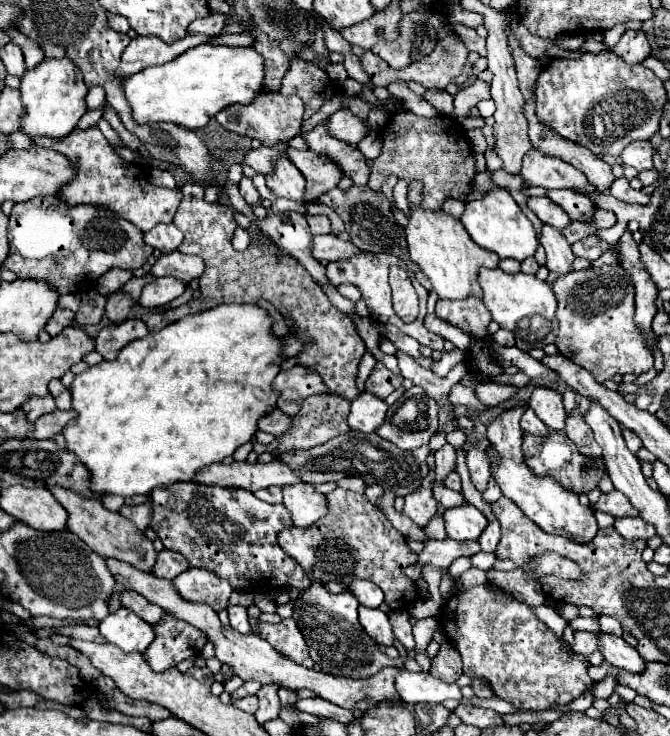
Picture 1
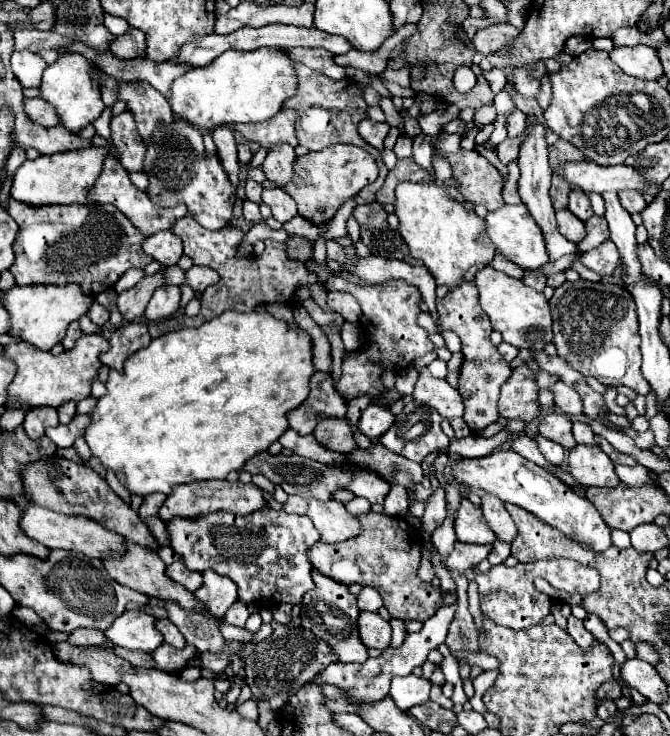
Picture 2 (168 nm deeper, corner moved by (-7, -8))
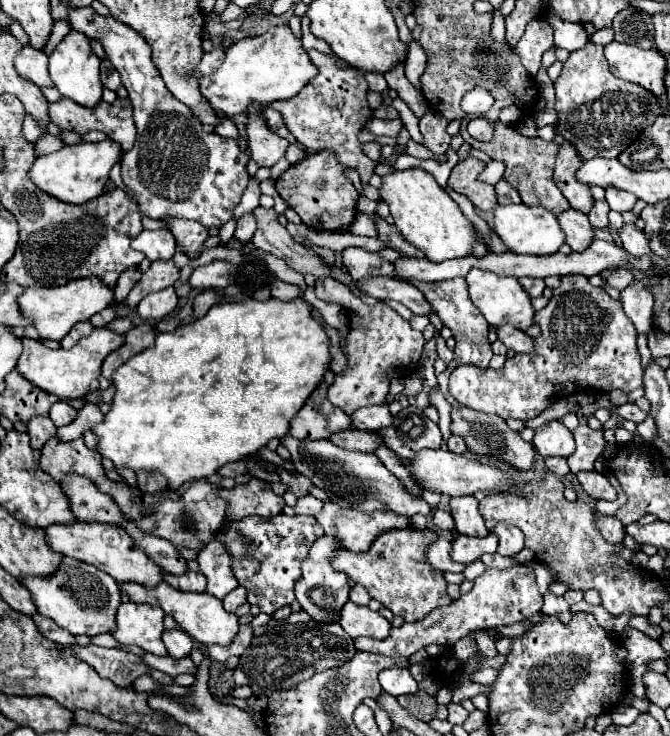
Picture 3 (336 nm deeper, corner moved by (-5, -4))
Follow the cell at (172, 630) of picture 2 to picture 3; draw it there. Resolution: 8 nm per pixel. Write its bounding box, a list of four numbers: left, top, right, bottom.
[163,628,191,658]

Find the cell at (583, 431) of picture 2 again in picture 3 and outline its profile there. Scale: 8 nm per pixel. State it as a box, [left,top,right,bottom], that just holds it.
[567,424,605,472]

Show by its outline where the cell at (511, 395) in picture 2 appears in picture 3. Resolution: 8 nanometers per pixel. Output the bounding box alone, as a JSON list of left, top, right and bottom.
[449,276,643,420]

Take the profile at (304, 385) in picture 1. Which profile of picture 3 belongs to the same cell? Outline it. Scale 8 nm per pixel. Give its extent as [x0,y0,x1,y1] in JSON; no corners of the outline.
[289,382,351,440]

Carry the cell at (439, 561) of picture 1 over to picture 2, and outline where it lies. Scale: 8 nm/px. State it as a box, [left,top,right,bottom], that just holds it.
[447,542,491,572]

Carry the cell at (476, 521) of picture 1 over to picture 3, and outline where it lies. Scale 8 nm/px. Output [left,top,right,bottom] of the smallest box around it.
[451,496,487,536]

